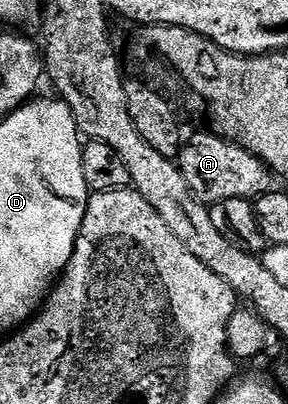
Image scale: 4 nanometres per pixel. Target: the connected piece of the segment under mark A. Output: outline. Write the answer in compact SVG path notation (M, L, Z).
M217 132L198 133L185 138L176 158L178 170L184 175L191 193L202 203L224 199L253 199L271 192L272 174L256 155Z

